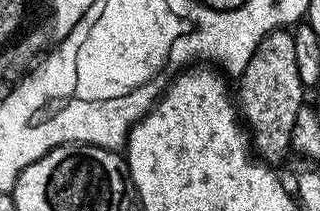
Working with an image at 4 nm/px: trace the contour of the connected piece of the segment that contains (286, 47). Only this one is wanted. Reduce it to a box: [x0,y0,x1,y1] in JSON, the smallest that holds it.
[236,29,304,163]

